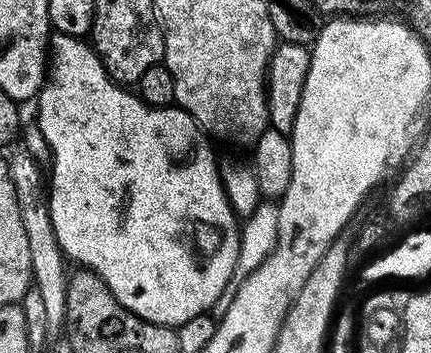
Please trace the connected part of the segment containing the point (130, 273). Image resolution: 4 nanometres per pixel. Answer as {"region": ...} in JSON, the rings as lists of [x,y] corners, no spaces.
{"region":[[[52,33],[49,38],[49,69],[45,74],[45,81],[37,95],[39,102],[38,133],[43,135],[43,140],[51,154],[51,200],[49,209],[51,214],[53,232],[56,234],[57,244],[60,245],[64,255],[80,267],[94,270],[97,276],[113,292],[113,296],[129,312],[141,316],[146,322],[181,327],[186,321],[193,319],[198,314],[206,314],[212,309],[215,301],[226,286],[234,279],[235,265],[237,264],[239,243],[240,219],[233,207],[230,206],[226,193],[223,191],[222,180],[219,176],[220,163],[215,160],[211,151],[212,143],[208,135],[195,123],[193,116],[178,106],[151,106],[144,102],[138,93],[131,94],[126,85],[114,82],[107,74],[99,54],[90,41],[64,34]]]}

